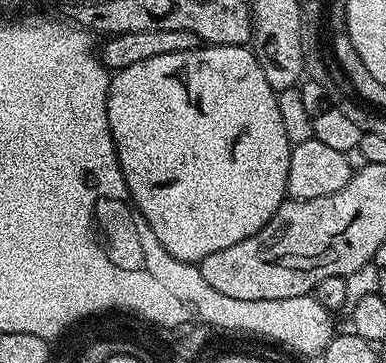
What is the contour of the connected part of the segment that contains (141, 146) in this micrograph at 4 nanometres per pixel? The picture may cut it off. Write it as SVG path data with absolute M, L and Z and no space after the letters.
M199 45L183 53L162 53L159 57L150 57L148 61L135 61L135 65L127 65L127 69L116 72L110 78L107 121L113 134L113 147L117 151L117 164L121 166L134 208L147 221L147 225L159 239L159 245L163 245L170 259L197 265L211 253L219 253L219 249L239 245L239 241L247 241L247 237L259 233L259 229L263 229L263 225L267 225L267 221L271 221L282 203L286 202L291 144L287 132L283 130L277 92L267 83L266 74L260 69L259 61L248 46Z

